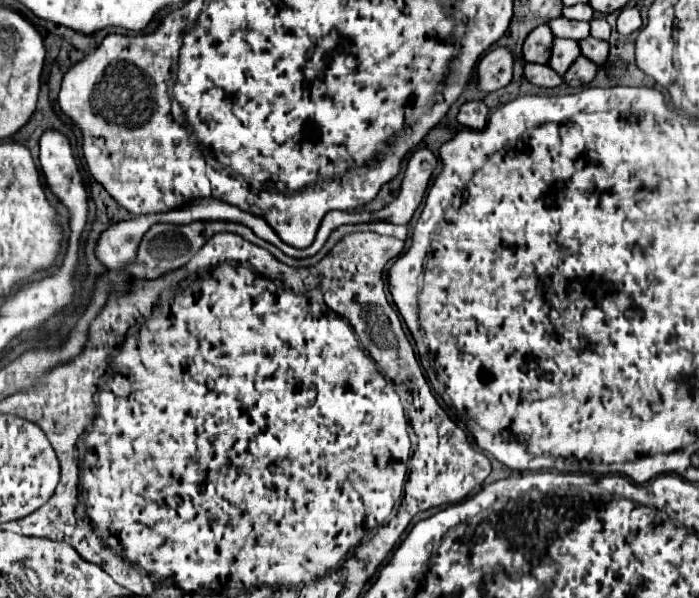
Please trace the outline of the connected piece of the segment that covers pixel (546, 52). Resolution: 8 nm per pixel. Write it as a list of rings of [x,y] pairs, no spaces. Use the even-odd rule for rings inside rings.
[[[547,24],[537,26],[525,40],[523,44],[523,58],[527,62],[537,62],[537,64],[547,64],[547,60],[551,58],[551,40],[555,36],[551,36],[551,28],[547,28]]]

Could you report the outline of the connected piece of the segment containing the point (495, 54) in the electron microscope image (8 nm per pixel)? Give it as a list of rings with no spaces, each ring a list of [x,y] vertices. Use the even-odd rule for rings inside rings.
[[[507,46],[489,50],[477,66],[479,90],[495,92],[495,90],[507,86],[513,76],[513,60],[515,60],[513,52]]]

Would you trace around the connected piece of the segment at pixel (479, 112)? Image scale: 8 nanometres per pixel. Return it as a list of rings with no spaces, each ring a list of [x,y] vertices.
[[[465,102],[459,110],[459,124],[473,128],[473,130],[483,130],[487,124],[489,110],[483,102]]]

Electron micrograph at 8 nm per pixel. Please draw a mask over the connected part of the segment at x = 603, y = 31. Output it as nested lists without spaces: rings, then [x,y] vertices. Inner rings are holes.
[[[591,20],[591,36],[599,40],[609,40],[611,26],[605,20]]]

